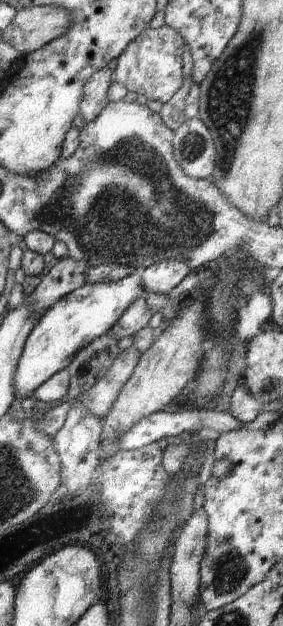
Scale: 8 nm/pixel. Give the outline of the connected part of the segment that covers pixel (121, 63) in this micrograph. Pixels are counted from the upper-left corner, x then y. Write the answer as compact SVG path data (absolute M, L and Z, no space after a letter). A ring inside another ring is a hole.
M168 25L159 29L146 29L132 40L116 60L114 78L130 91L144 94L148 100L168 102L182 86L182 54L186 50L184 39L177 30Z

